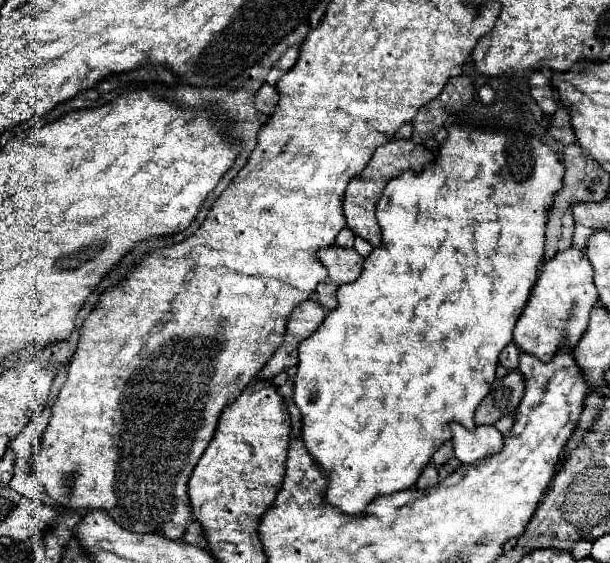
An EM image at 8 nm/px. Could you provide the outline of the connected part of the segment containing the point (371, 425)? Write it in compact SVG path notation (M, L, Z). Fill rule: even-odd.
M450 126L448 138L440 146L440 154L432 166L426 166L424 172L404 172L396 176L384 190L376 218L382 228L382 244L366 258L362 274L352 284L342 284L336 292L338 308L334 308L320 328L308 336L298 352L300 362L294 376L294 404L302 414L302 442L308 454L316 460L322 474L328 480L328 490L324 502L340 508L344 514L356 516L364 514L366 506L384 494L398 490L408 490L416 484L418 476L430 462L432 454L452 438L450 422L458 422L466 428L474 424L474 410L482 398L490 392L490 386L496 378L496 366L500 352L512 342L512 330L522 314L530 290L538 278L538 264L542 266L544 256L544 228L548 220L548 206L554 200L554 194L562 188L564 166L558 160L558 154L546 146L538 136L514 134L514 132L484 132L476 128Z

